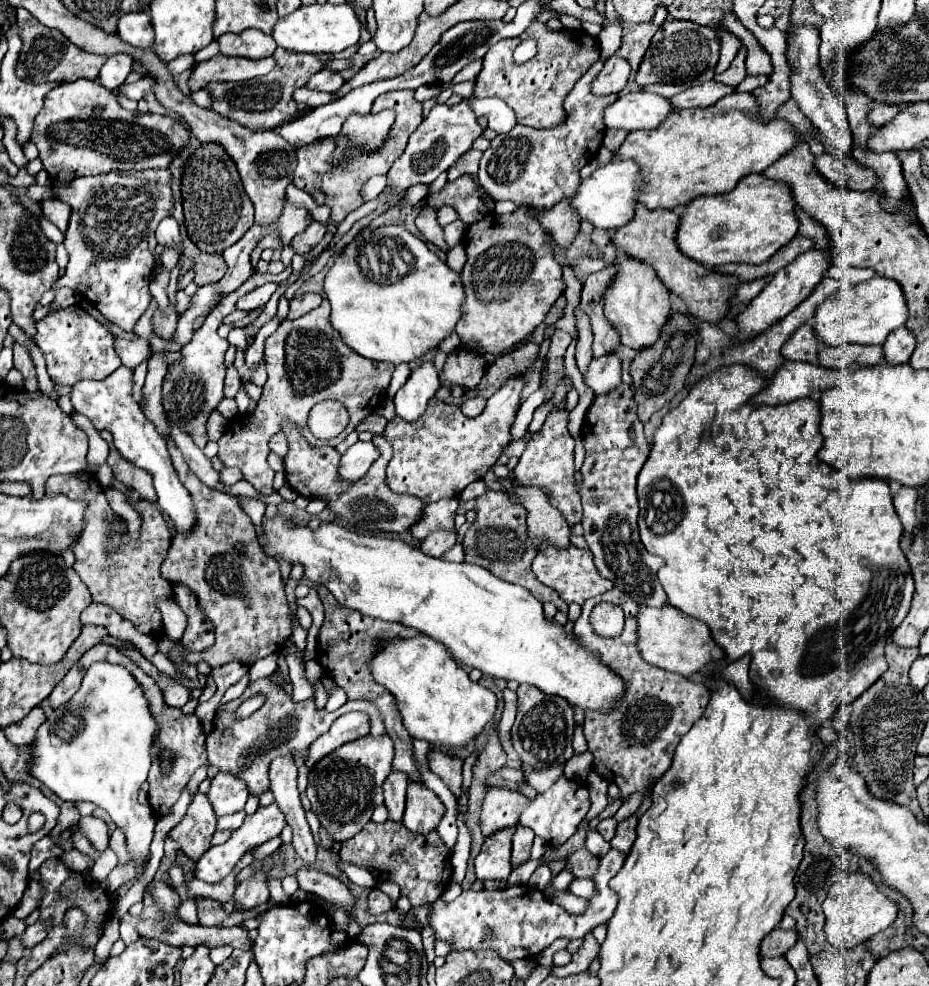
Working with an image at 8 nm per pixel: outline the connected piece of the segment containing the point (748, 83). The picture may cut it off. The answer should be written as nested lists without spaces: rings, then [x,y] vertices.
[[[747,75],[741,83],[739,83],[739,87],[737,87],[737,91],[753,91],[753,89],[757,89],[757,87],[761,87],[761,85],[765,85],[767,83],[767,75]]]

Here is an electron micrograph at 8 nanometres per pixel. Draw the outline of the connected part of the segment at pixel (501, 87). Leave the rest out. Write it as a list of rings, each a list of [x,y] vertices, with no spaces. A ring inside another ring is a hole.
[[[535,19],[527,27],[527,31],[523,31],[519,37],[503,39],[489,49],[489,53],[483,59],[483,69],[477,77],[475,97],[503,99],[515,111],[517,121],[521,125],[529,125],[537,129],[555,127],[565,119],[563,99],[579,81],[579,77],[599,59],[599,51],[601,51],[599,41],[587,35],[583,29],[553,31],[545,23]],[[529,37],[537,41],[539,53],[531,61],[517,65],[513,61],[513,51],[523,39],[529,39]]]

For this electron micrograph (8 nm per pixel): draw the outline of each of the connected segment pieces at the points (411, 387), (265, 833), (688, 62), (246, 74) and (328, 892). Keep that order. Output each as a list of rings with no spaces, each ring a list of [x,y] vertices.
[[[433,361],[419,365],[411,371],[407,383],[393,397],[397,415],[409,423],[417,421],[425,413],[427,401],[437,393],[439,387],[439,371],[433,365]]]
[[[275,803],[269,805],[269,807],[259,807],[253,815],[245,817],[245,823],[243,823],[237,831],[233,831],[231,837],[229,837],[225,843],[215,845],[215,847],[209,847],[209,851],[205,851],[205,855],[197,861],[197,871],[193,873],[193,877],[195,877],[195,879],[201,879],[201,881],[205,881],[205,883],[219,883],[221,879],[225,879],[225,877],[233,871],[235,863],[237,863],[247,851],[251,851],[251,849],[255,849],[257,845],[263,845],[265,841],[277,837],[283,827],[285,827],[285,817],[283,817],[281,809],[279,809]]]
[[[665,21],[653,35],[635,81],[639,87],[649,83],[691,83],[707,69],[715,69],[719,61],[719,43],[719,35],[711,27],[693,21]]]
[[[215,55],[213,59],[201,61],[193,67],[193,73],[189,77],[189,89],[199,91],[207,87],[209,83],[217,81],[247,81],[253,77],[261,77],[269,73],[275,67],[273,57],[265,59],[245,59],[245,57],[227,57],[227,55]]]
[[[301,867],[297,871],[297,881],[303,891],[313,893],[329,903],[335,903],[353,915],[353,907],[355,907],[357,897],[349,891],[349,887],[343,881],[339,881],[323,871],[315,871],[311,867]]]

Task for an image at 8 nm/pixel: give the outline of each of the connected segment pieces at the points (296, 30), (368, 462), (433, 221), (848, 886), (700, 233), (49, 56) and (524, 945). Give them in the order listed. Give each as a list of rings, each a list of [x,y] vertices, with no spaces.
[[[315,3],[309,7],[301,5],[291,15],[279,17],[271,31],[271,37],[279,47],[293,53],[341,53],[359,41],[359,33],[361,33],[361,23],[353,7]]]
[[[357,441],[341,457],[337,473],[343,481],[355,483],[369,471],[369,467],[375,463],[377,457],[379,457],[379,449],[371,441]]]
[[[423,207],[423,211],[421,211],[421,215],[417,217],[415,225],[417,225],[417,229],[423,233],[423,237],[425,237],[427,241],[431,241],[433,245],[437,245],[441,251],[449,251],[449,245],[447,245],[445,239],[443,239],[443,229],[441,229],[439,223],[437,223],[437,213],[435,213],[433,209]]]
[[[851,873],[839,883],[835,883],[823,901],[823,915],[825,915],[825,927],[823,933],[827,941],[837,951],[849,951],[869,937],[873,937],[879,931],[885,931],[897,917],[897,905],[891,903],[885,895],[881,895],[875,887],[875,883],[863,875],[863,873]]]
[[[761,173],[745,175],[729,193],[697,197],[683,207],[675,243],[685,257],[705,265],[747,263],[759,265],[775,255],[797,235],[795,201],[785,183],[773,181]]]
[[[21,7],[17,8],[17,25],[21,31],[23,43],[29,43],[29,45],[23,45],[21,55],[19,55],[19,63],[17,63],[17,75],[21,75],[23,81],[27,81],[27,83],[53,83],[53,81],[75,81],[81,77],[97,79],[99,65],[103,65],[107,59],[105,55],[85,53],[77,45],[73,45],[61,31],[55,31],[55,29],[41,25],[31,13]]]
[[[611,849],[607,855],[599,859],[599,867],[595,873],[595,895],[589,899],[585,913],[573,915],[563,907],[551,903],[539,889],[529,885],[515,885],[501,891],[463,891],[453,903],[445,903],[437,899],[433,903],[431,927],[435,929],[437,939],[451,941],[453,951],[477,951],[483,949],[485,937],[489,935],[489,949],[495,949],[503,955],[505,961],[531,957],[535,949],[547,949],[555,939],[583,939],[591,929],[601,923],[607,923],[617,907],[617,895],[609,891],[609,879],[621,869],[627,855]]]

